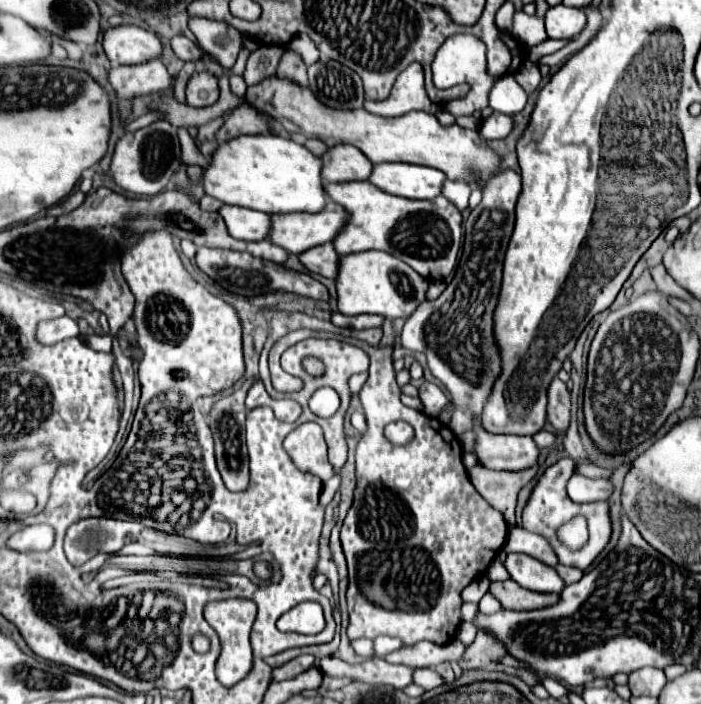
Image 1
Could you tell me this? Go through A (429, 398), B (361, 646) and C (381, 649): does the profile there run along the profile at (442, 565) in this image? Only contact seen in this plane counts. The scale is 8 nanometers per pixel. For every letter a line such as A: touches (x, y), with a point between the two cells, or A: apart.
A: touches (429, 415)
B: touches (363, 637)
C: touches (390, 636)

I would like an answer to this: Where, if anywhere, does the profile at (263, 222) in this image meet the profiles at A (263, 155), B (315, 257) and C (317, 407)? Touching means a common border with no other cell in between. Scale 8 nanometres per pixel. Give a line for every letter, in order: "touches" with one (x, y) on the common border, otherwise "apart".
A: touches (247, 208)
B: apart
C: apart

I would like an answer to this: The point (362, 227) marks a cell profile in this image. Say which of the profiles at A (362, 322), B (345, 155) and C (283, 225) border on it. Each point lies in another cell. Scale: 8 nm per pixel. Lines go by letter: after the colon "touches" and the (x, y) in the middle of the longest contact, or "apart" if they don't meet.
A: apart
B: touches (345, 181)
C: touches (345, 212)

